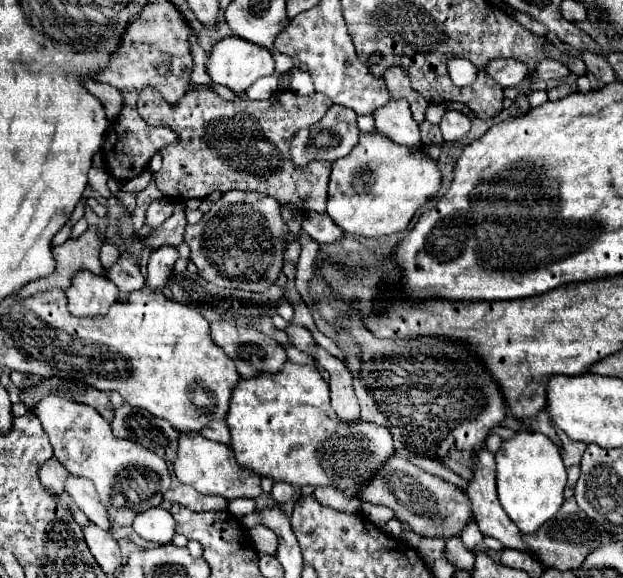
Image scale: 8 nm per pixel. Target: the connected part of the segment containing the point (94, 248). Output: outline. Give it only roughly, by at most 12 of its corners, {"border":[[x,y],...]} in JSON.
{"border":[[90,227],[78,239],[52,247],[54,273],[18,291],[66,291],[84,269],[105,277],[98,259],[102,243]]}

